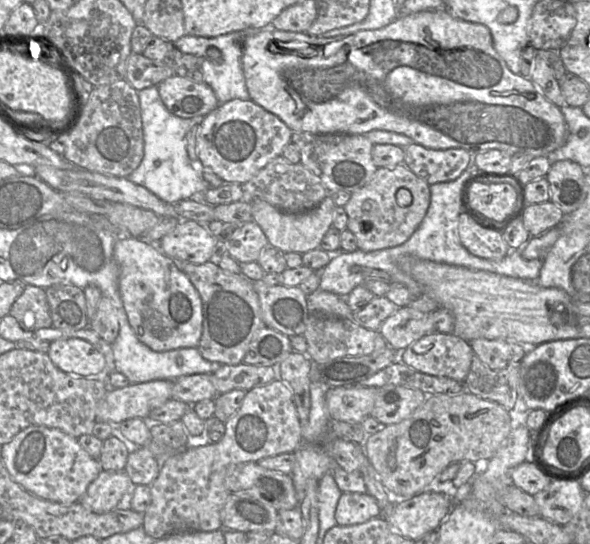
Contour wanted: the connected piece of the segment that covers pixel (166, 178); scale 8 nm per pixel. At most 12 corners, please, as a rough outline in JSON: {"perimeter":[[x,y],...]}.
{"perimeter":[[157,85],[138,90],[144,156],[127,178],[176,203],[211,186]]}

